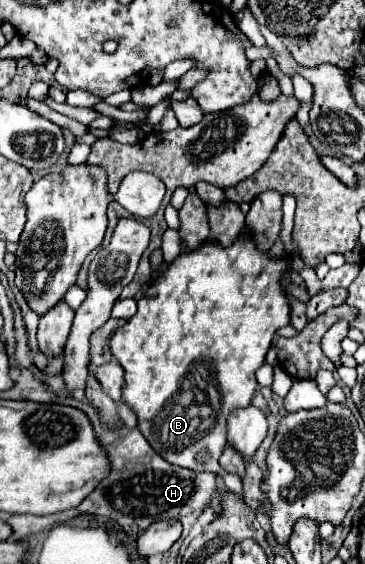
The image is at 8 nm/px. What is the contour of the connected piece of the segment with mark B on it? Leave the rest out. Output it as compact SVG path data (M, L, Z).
M246 227L238 233L238 237L224 247L218 239L210 239L204 241L198 249L182 253L176 261L172 261L168 265L168 269L156 277L142 299L138 299L138 311L132 319L128 319L128 323L118 329L110 341L110 349L112 355L120 361L120 365L124 367L124 399L128 405L132 405L136 417L138 417L138 429L142 431L142 435L148 439L148 443L152 445L152 449L156 449L156 453L160 453L168 463L172 465L180 465L180 467L188 467L192 471L212 471L218 473L222 471L222 467L218 465L218 457L226 445L226 417L230 415L232 409L236 407L246 407L252 399L252 393L256 389L256 377L254 371L264 363L266 353L272 347L272 339L276 335L276 331L280 327L290 325L290 303L288 303L288 291L282 285L282 279L286 275L292 273L292 259L286 253L280 253L276 259L272 259L268 255L268 251L260 251L256 241L252 241L250 233L246 231Z

